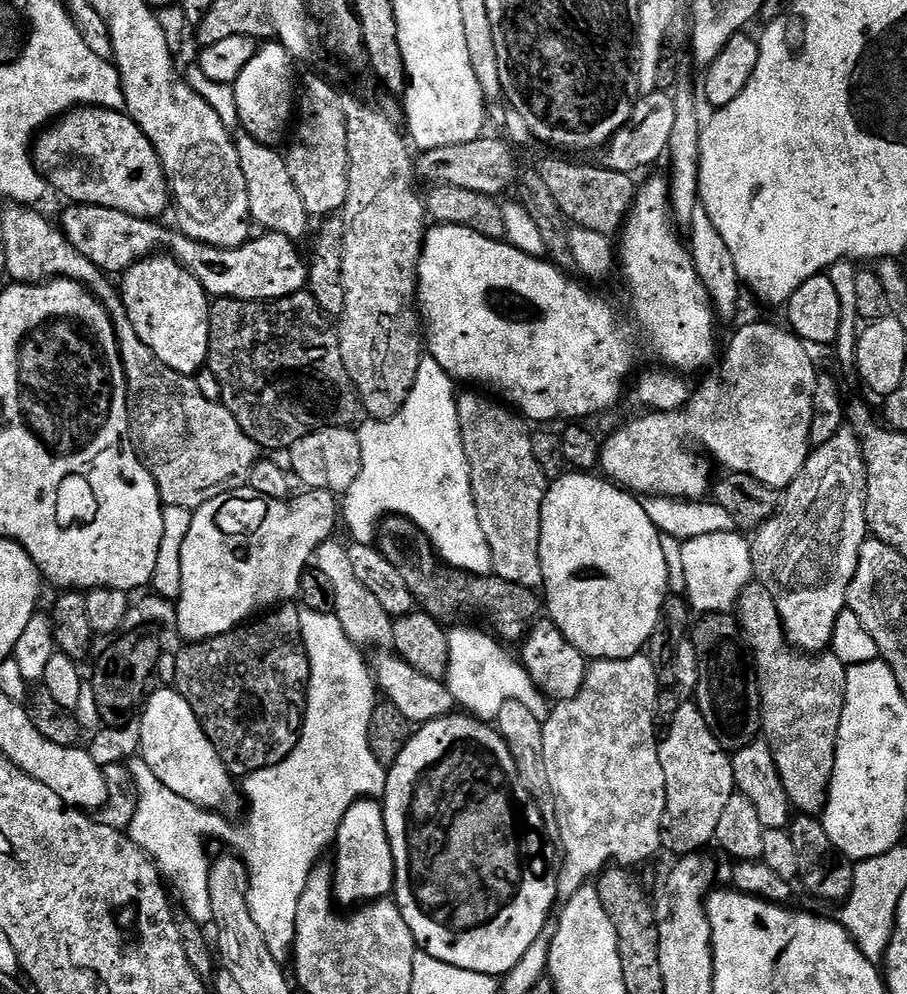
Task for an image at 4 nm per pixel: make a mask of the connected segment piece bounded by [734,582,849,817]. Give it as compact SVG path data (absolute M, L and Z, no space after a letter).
M759 582L747 584L736 602L735 615L740 621L751 663L754 665L756 681L760 684L760 715L762 717L762 739L770 746L782 786L786 786L788 801L797 813L819 817L828 801L828 787L836 765L836 747L842 722L842 710L848 695L849 665L841 662L831 650L819 654L805 654L792 647L784 632L784 623L774 606L770 590Z

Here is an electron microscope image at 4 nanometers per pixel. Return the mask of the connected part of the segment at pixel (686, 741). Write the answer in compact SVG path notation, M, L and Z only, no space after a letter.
M681 703L666 732L668 737L659 741L662 771L666 773L666 810L660 846L665 853L673 852L673 857L683 858L699 853L703 844L715 841L718 822L737 786L732 756L714 738L695 703Z

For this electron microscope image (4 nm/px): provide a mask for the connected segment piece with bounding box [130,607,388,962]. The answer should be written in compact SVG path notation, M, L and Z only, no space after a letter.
M300 608L302 638L310 658L310 682L308 683L308 707L304 710L304 725L300 731L294 750L282 762L266 770L252 772L243 777L242 796L248 799L248 821L241 828L232 829L224 824L223 815L207 808L199 808L193 800L182 794L174 794L170 786L158 782L154 774L147 770L137 771L133 780L138 786L138 810L130 829L132 840L147 854L156 865L161 877L180 895L183 911L194 918L201 926L213 923L208 889L208 870L210 855L204 849L204 836L224 839L240 851L239 859L247 873L248 905L258 930L266 938L274 958L287 961L296 942L296 919L298 918L298 898L306 890L306 882L312 869L316 867L324 851L329 851L335 841L336 831L350 806L356 800L383 797L388 774L385 765L374 758L370 750L370 722L372 712L378 703L378 688L374 683L374 672L364 661L365 653L342 630L335 614L315 612L309 608Z

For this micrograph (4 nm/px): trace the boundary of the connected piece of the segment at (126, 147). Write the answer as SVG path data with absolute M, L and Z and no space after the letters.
M79 107L48 124L35 137L34 163L53 189L60 191L72 204L93 204L122 210L145 218L160 218L170 208L170 185L156 148L132 121L127 111Z

